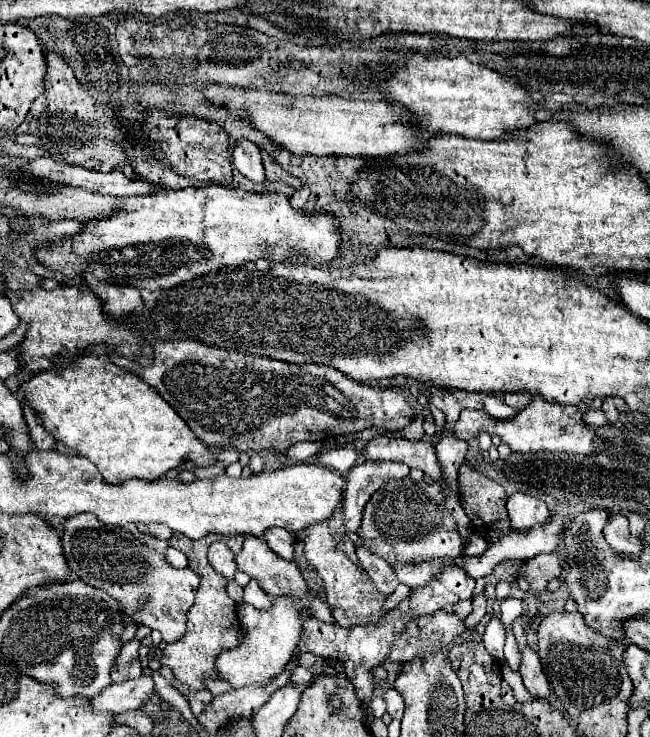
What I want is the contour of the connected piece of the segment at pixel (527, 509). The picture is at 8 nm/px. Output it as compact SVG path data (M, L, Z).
M526 493L510 495L506 509L508 509L508 515L510 515L512 529L528 529L536 523L546 523L548 517L550 517L546 503L538 497L526 495Z

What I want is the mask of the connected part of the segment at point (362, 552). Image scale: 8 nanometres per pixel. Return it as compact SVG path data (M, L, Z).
M356 547L356 555L358 555L358 559L360 559L362 569L364 569L364 571L370 575L370 579L376 583L378 591L380 591L380 593L386 593L386 595L394 593L394 589L396 589L396 585L398 585L400 581L394 577L392 567L390 567L382 557L378 557L376 553L370 553L370 549L366 549L366 547Z

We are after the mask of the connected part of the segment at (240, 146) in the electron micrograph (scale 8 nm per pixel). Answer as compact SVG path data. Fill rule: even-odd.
M240 139L232 149L232 161L234 161L234 167L250 181L254 181L254 183L264 181L264 167L262 167L262 159L260 159L260 149L252 141Z

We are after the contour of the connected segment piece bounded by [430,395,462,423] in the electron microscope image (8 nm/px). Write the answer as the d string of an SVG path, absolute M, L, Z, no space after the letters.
M444 395L444 397L430 397L430 403L432 403L434 407L438 407L440 411L444 411L444 415L446 415L446 423L454 423L454 421L458 419L460 411L462 411L460 403L458 403L458 401L456 401L456 397L452 397L452 395Z

